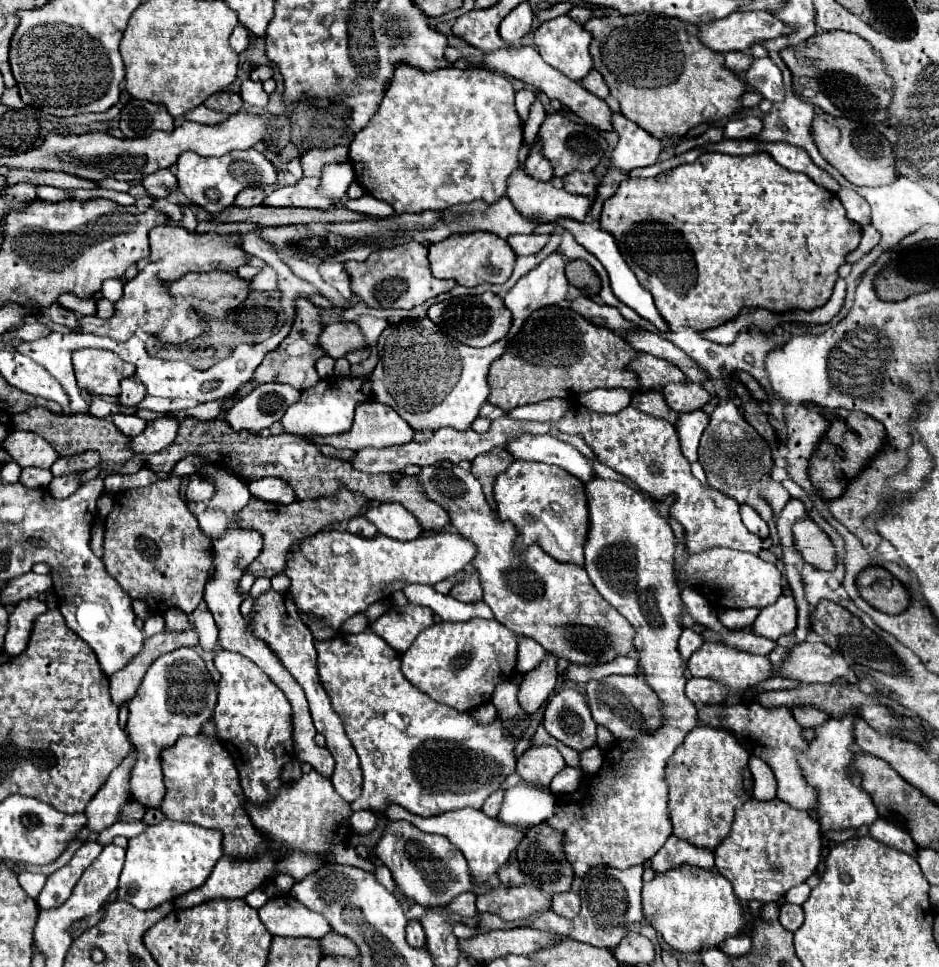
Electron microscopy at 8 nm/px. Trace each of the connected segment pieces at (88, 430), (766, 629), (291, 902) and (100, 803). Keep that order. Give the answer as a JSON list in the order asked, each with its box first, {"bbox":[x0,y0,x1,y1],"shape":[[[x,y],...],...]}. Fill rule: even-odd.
[{"bbox":[13,408,135,472],"shape":[[[31,408],[25,410],[21,414],[15,414],[13,418],[13,428],[15,430],[27,430],[27,432],[35,432],[41,438],[45,438],[61,456],[75,456],[87,450],[97,450],[101,454],[101,470],[107,472],[119,472],[119,468],[125,464],[127,458],[135,456],[135,452],[131,452],[127,448],[127,436],[121,436],[121,432],[109,422],[109,420],[101,420],[91,416],[89,412],[79,412],[79,414],[55,414],[49,412],[47,408]]]},{"bbox":[753,590,797,640],"shape":[[[785,590],[775,604],[761,610],[753,624],[753,632],[771,640],[791,634],[797,626],[797,604],[791,590]]]},{"bbox":[259,896,333,938],"shape":[[[279,896],[269,900],[263,908],[259,908],[259,916],[273,936],[323,938],[333,930],[325,916],[311,912],[293,896]]]},{"bbox":[85,752,135,832],"shape":[[[131,752],[125,758],[125,762],[109,774],[105,784],[99,788],[99,792],[87,804],[85,814],[89,818],[87,828],[91,832],[101,832],[101,830],[109,828],[113,822],[117,822],[121,806],[131,800],[127,782],[129,782],[129,772],[131,772],[133,764],[135,764],[135,752]]]}]

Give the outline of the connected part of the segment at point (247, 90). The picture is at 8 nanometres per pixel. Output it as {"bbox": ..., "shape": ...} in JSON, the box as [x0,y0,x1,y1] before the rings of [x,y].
{"bbox":[241,80,267,108],"shape":[[[245,80],[243,84],[241,84],[241,98],[243,98],[243,102],[247,104],[247,106],[257,106],[257,108],[263,108],[263,106],[267,106],[267,92],[263,90],[263,86],[261,84],[255,84],[253,80]]]}

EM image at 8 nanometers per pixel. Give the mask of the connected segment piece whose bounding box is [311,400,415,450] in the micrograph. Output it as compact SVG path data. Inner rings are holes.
M369 400L363 404L357 404L355 408L355 420L349 432L343 432L339 436L329 436L329 438L313 438L313 444L329 444L337 450L359 450L365 446L375 446L375 448L385 448L385 446L395 446L395 444L407 444L413 440L413 428L401 420L401 416L397 416L397 412L393 408L389 408L387 404L381 404L377 400Z

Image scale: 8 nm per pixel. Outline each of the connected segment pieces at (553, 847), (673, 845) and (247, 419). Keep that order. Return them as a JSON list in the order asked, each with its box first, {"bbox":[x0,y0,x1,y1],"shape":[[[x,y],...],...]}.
[{"bbox":[517,822,575,896],"shape":[[[543,822],[543,824],[539,824],[539,826],[533,826],[533,828],[529,830],[529,834],[519,842],[517,860],[519,860],[521,872],[523,872],[537,888],[541,888],[543,892],[547,892],[549,896],[571,890],[571,884],[573,884],[573,878],[575,878],[575,876],[573,876],[571,864],[569,864],[567,858],[563,856],[563,838],[561,838],[553,828],[549,828],[547,822]]]},{"bbox":[651,836,715,874],"shape":[[[671,836],[651,858],[651,868],[655,874],[663,874],[683,864],[697,866],[701,870],[713,870],[715,860],[711,852],[703,852],[703,848],[695,848],[693,844],[687,844],[675,836]]]},{"bbox":[225,384,299,432],"shape":[[[263,384],[253,388],[251,394],[241,398],[233,408],[225,412],[225,420],[233,430],[261,432],[279,422],[285,410],[299,400],[299,390],[287,384]]]}]

